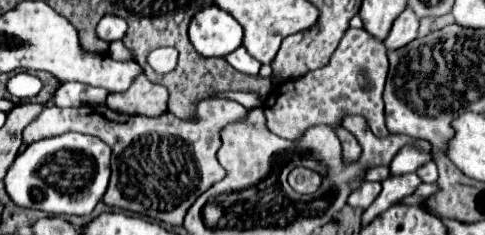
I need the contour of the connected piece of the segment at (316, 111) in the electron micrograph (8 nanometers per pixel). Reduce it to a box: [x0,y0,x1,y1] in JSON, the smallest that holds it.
[264,28,388,162]

